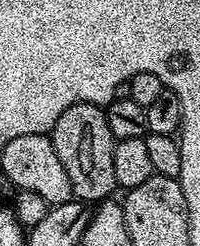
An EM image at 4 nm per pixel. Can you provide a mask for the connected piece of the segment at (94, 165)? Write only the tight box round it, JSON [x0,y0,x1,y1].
[51,101,118,204]

